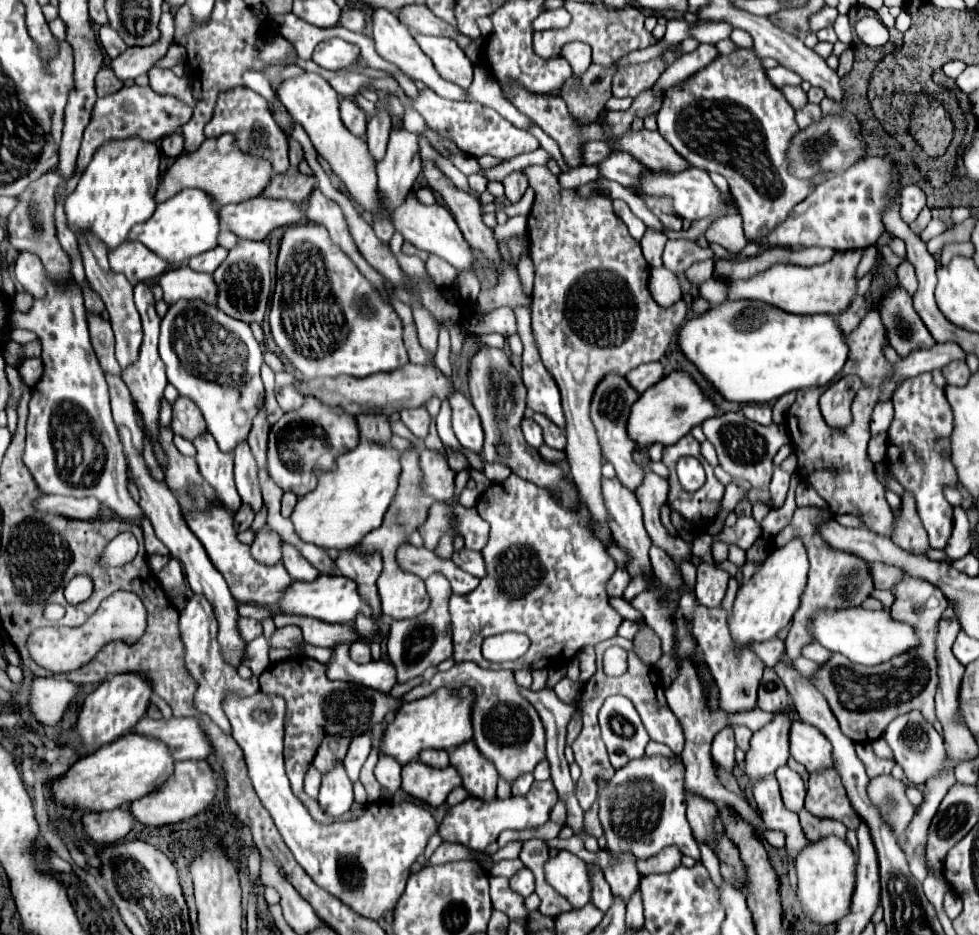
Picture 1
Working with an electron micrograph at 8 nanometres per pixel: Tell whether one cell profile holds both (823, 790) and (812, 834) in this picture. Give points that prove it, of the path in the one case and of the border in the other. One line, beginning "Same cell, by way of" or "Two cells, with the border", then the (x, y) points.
Two cells, with the border (805, 807), (814, 816), (839, 820), (847, 829)

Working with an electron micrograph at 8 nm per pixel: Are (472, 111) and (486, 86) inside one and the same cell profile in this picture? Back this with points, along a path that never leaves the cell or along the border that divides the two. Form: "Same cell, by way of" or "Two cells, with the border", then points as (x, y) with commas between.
Two cells, with the border (467, 101), (478, 102), (482, 106), (493, 108), (500, 116), (514, 124), (516, 128), (529, 131)

